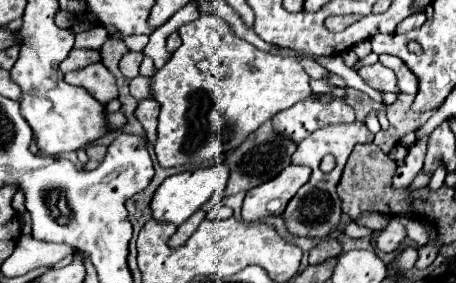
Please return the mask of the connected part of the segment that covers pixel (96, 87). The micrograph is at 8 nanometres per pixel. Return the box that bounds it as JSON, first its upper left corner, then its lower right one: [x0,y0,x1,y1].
[64,62,118,104]

